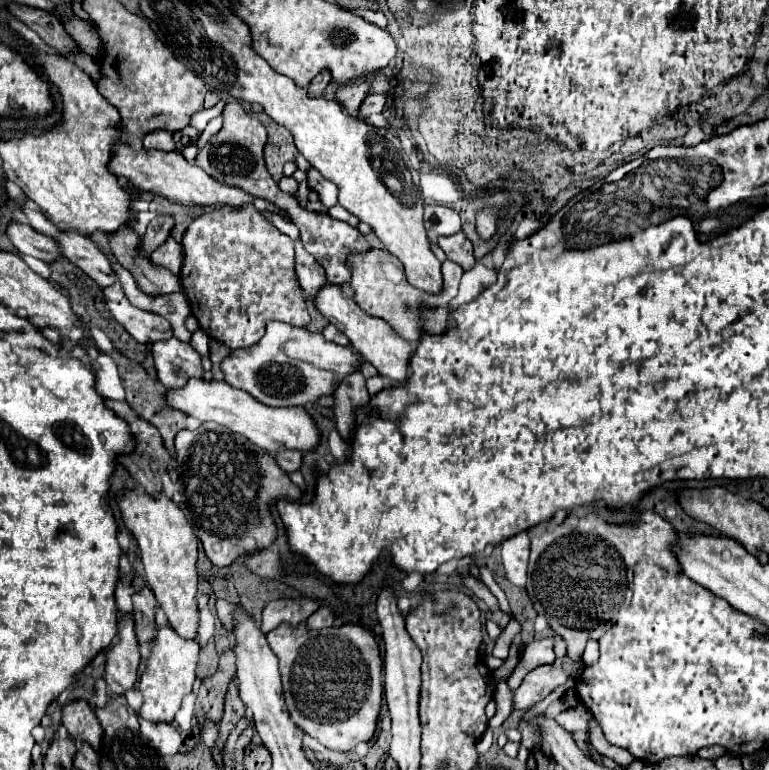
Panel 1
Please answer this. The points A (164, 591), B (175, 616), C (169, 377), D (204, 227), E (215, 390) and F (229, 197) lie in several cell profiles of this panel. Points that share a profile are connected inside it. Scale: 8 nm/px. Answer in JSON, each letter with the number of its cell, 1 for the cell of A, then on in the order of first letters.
{"A":1,"B":1,"C":2,"D":3,"E":4,"F":5}

